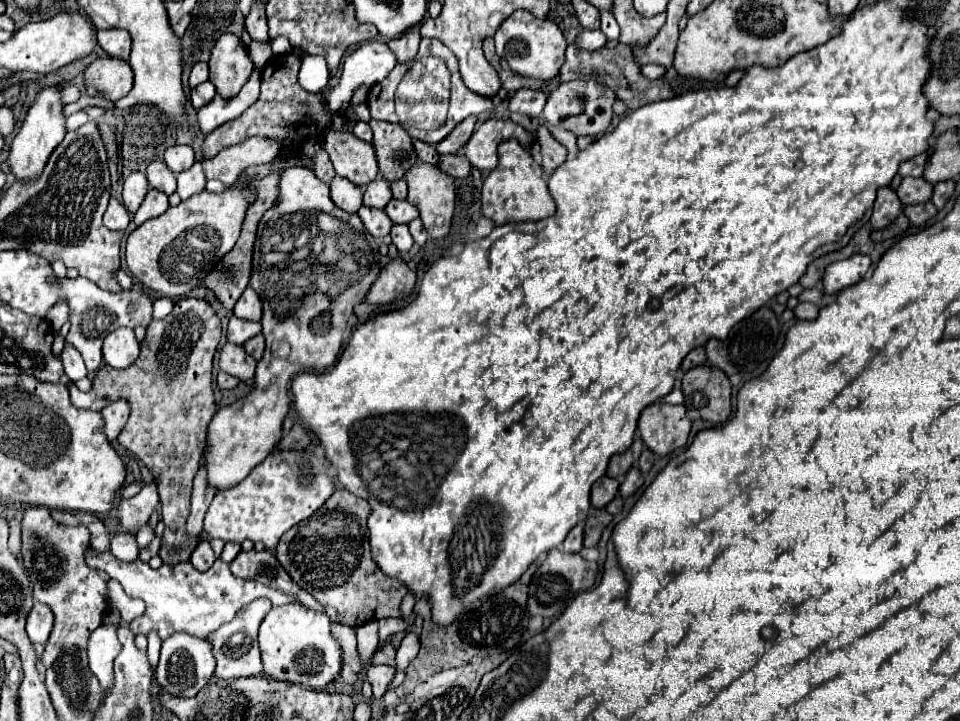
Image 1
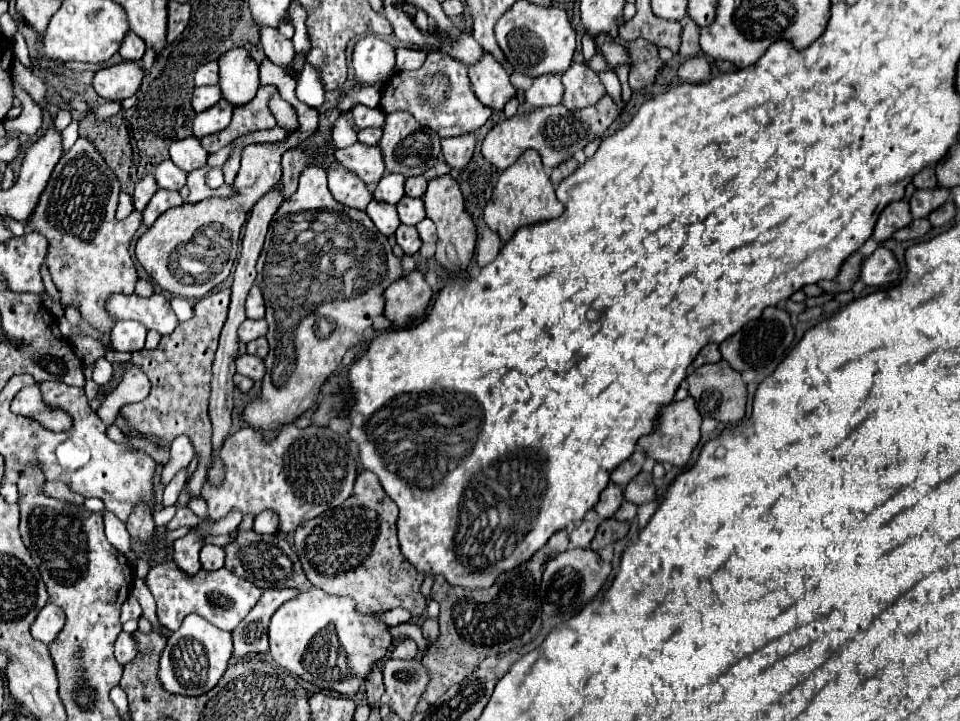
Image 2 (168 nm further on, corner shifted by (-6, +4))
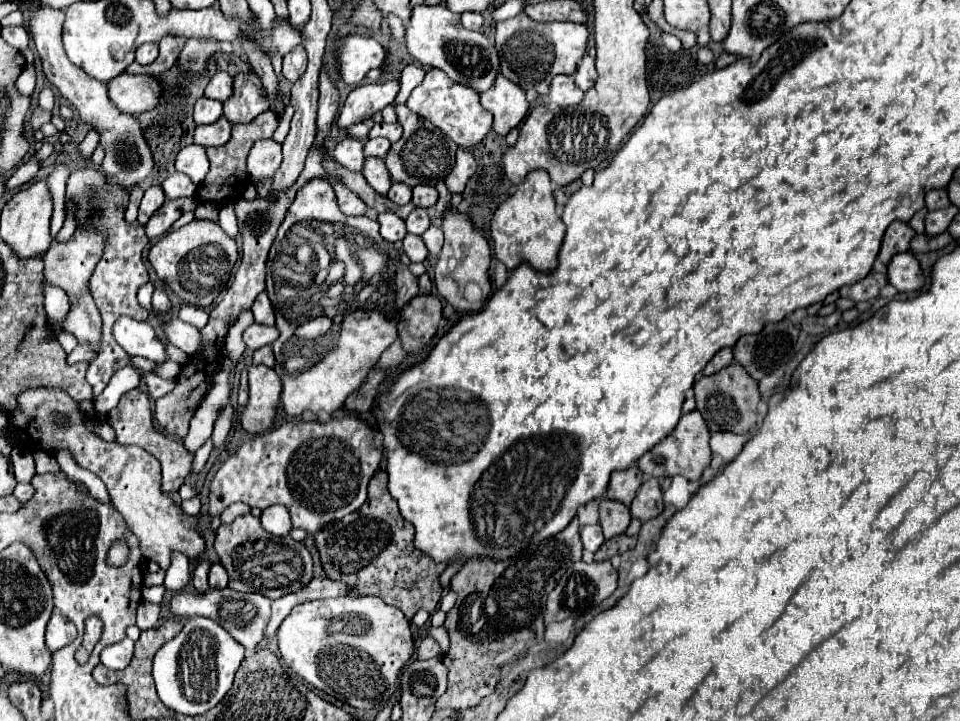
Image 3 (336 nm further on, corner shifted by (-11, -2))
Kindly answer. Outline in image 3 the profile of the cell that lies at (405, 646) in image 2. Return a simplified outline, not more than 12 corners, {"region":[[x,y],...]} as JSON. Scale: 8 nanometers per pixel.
{"region":[[425,637],[417,649],[417,659],[437,657],[439,643]]}

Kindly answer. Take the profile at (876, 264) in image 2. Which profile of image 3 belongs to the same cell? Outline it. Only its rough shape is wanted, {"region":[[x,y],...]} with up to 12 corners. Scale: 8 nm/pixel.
{"region":[[899,253],[887,267],[889,283],[899,291],[925,285],[919,261]]}

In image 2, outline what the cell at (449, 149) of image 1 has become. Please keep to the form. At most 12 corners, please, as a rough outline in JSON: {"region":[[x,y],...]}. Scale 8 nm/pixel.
{"region":[[474,133],[442,139],[450,167],[464,169],[474,153]]}

